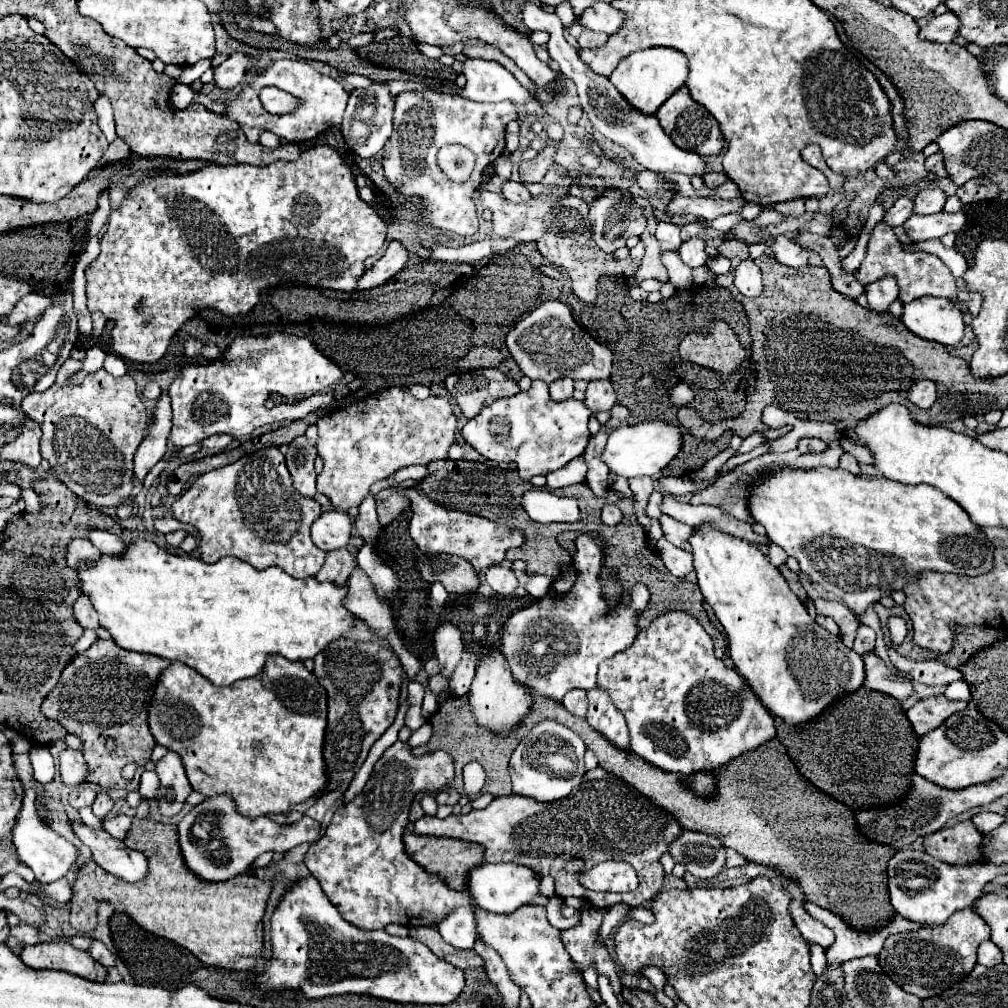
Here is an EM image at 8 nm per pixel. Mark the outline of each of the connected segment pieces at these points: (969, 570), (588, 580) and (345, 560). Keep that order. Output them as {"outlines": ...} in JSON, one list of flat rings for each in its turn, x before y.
{"outlines":[[[773,466,749,484,747,506,751,518,765,526,769,540,793,556,803,574,841,598,857,622,861,622,869,604,887,596,891,590,901,590,921,570,979,576,993,568,993,546,987,544,979,528,969,522,969,516,957,502,927,484,905,486,885,476,851,474,841,468,797,470]],[[581,534,576,540,577,550,573,562,561,570,559,578,551,584,549,592,541,598,545,604,531,604,527,608,517,610,501,630,501,652,507,658,515,678,557,702,561,702,563,696,573,688,589,690,597,684,597,678,595,678,597,666,603,660,611,658,613,654,627,650,633,644,633,640,639,634,637,618,641,616,641,612,649,602,649,590,642,583,633,586,629,604,609,606,605,602,601,592,601,580,599,580,604,551,598,543,600,543,599,540,593,538,591,534]],[[339,548,333,552,327,552,325,564,315,574,319,582,333,582,335,586,345,586,347,576,357,568,357,560,353,554,349,554,347,548]]]}

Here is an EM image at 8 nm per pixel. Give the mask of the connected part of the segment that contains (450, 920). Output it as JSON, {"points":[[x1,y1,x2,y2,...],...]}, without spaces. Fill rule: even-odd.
{"points":[[455,910,441,924,439,932,445,942,455,948,469,950,477,940,477,922,471,910]]}

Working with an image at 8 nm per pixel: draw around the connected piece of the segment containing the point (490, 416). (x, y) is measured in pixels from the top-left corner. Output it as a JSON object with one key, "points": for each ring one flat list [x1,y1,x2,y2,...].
{"points":[[535,380,527,392,517,392,511,398,499,398,499,402,485,406,465,424,461,436,487,460,515,462,519,478,527,482,537,474,565,468,569,460,583,456,589,442,589,418,591,410,583,402,575,398,555,402,549,396,547,384]]}

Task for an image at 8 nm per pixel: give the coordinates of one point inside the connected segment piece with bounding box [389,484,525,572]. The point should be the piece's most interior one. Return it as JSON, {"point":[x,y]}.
{"point":[435,529]}

